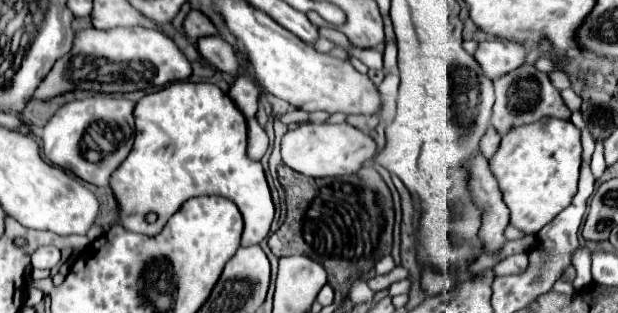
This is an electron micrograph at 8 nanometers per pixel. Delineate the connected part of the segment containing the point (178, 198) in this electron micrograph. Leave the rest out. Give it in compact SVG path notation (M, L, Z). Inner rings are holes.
M172 83L142 97L134 117L134 147L110 177L110 187L120 203L120 223L126 229L156 235L190 197L222 195L234 201L244 217L242 247L256 245L268 235L274 219L272 193L262 165L246 155L244 115L218 85ZM148 213L156 213L158 223L146 223Z

